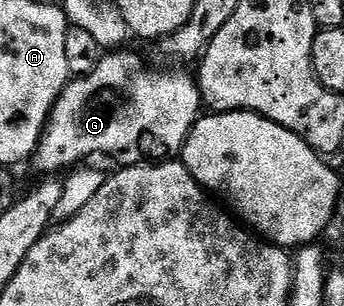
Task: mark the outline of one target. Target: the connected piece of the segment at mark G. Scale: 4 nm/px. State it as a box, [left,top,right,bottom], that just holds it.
[33,52,201,175]

